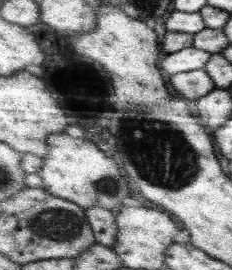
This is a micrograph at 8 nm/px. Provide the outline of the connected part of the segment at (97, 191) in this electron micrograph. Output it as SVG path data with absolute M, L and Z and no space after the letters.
M51 134L48 139L49 153L44 158L45 165L39 174L44 188L57 197L69 199L84 209L93 206L117 212L123 207L123 200L129 195L127 182L121 170L115 166L113 158L107 158L92 141L72 138L69 134Z

